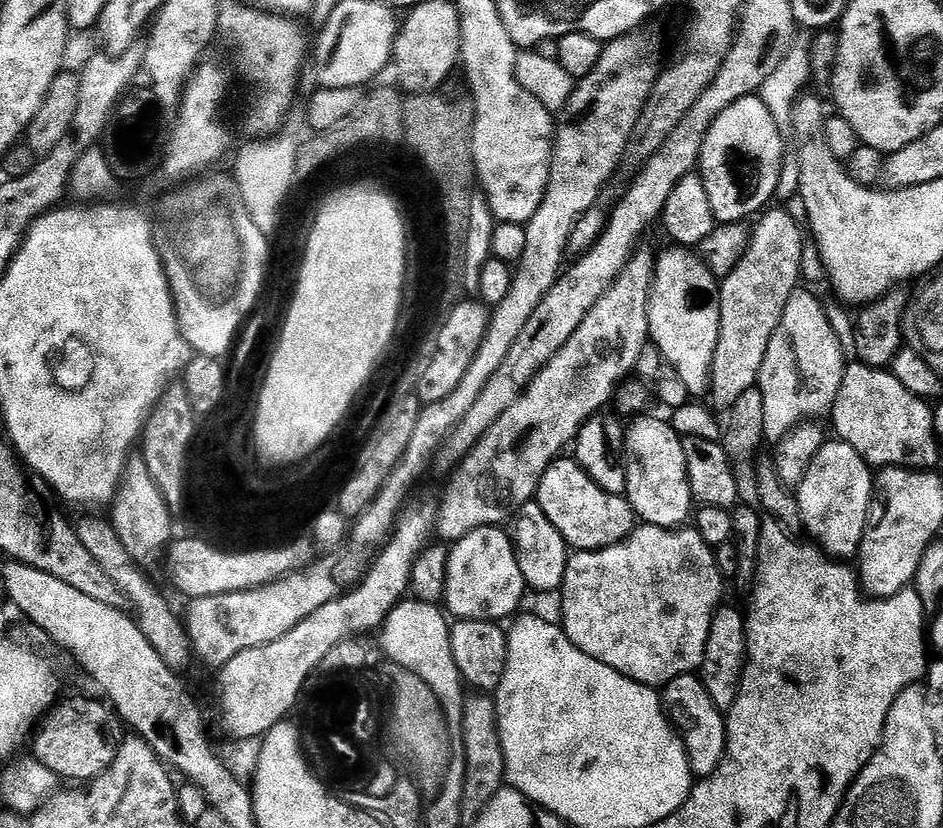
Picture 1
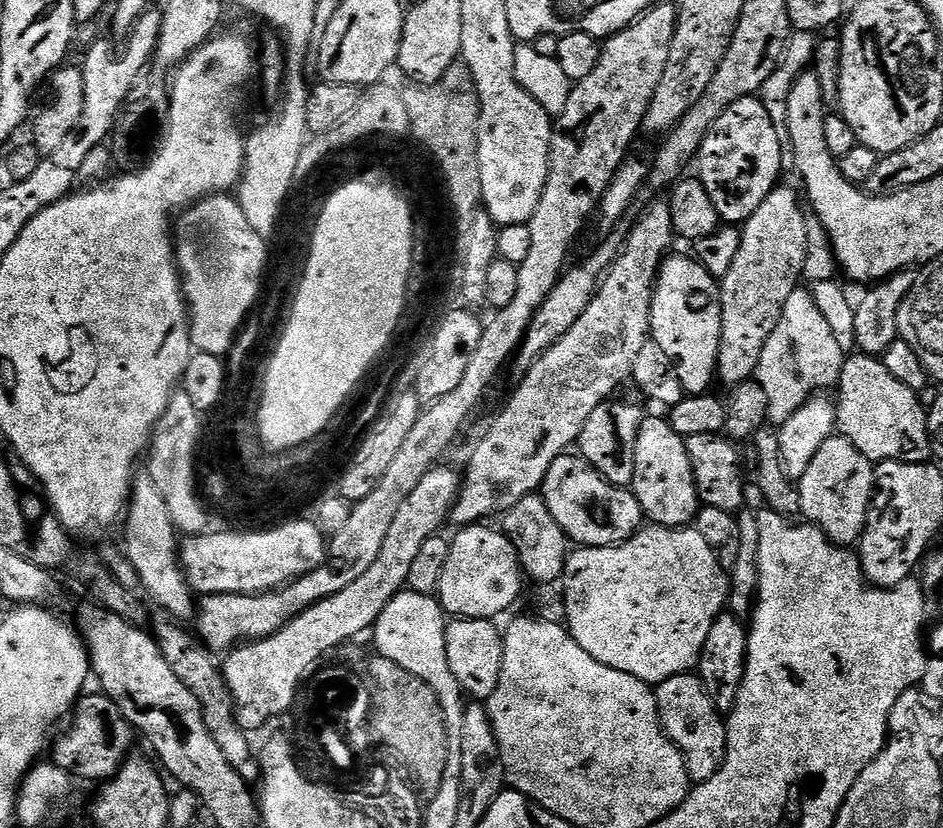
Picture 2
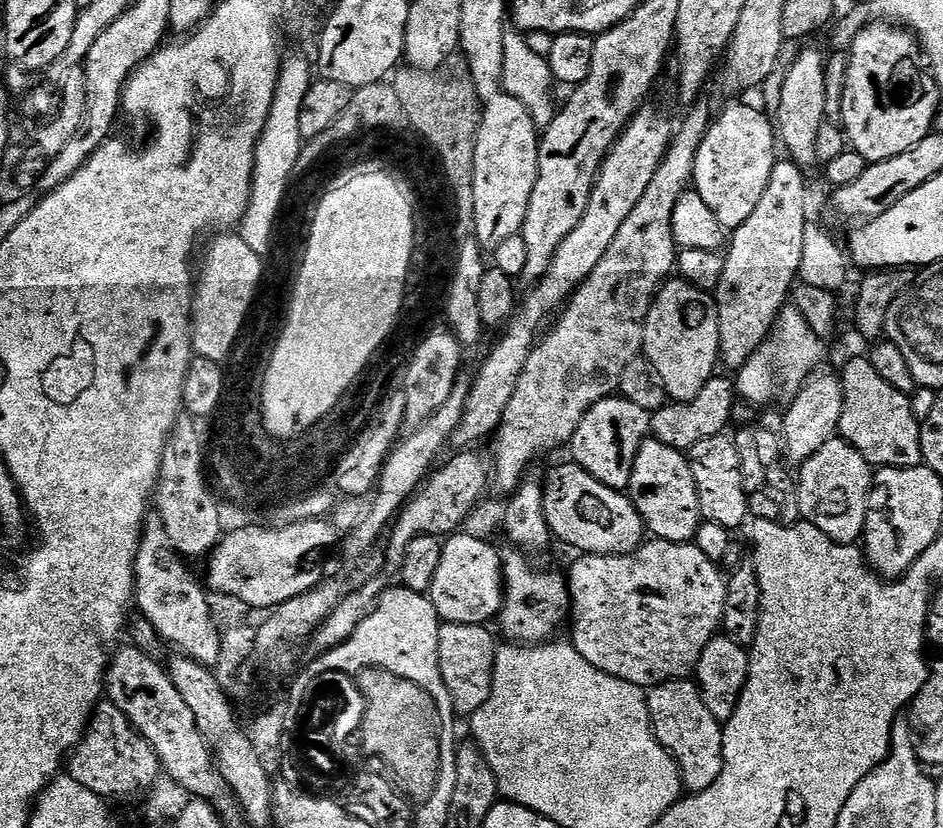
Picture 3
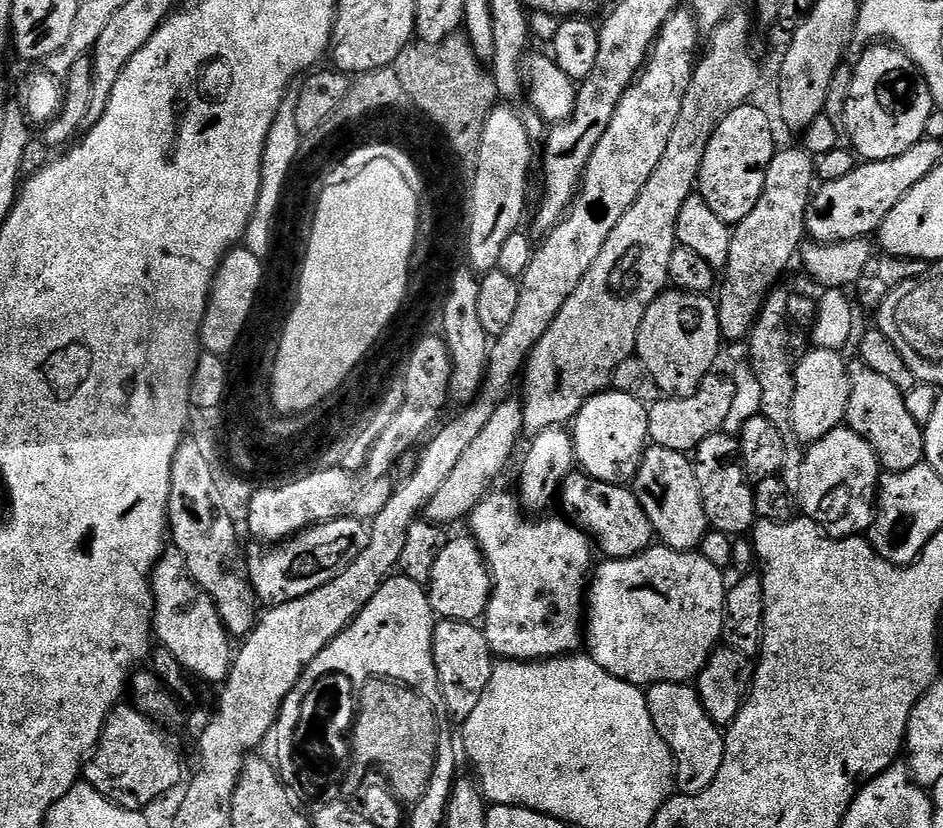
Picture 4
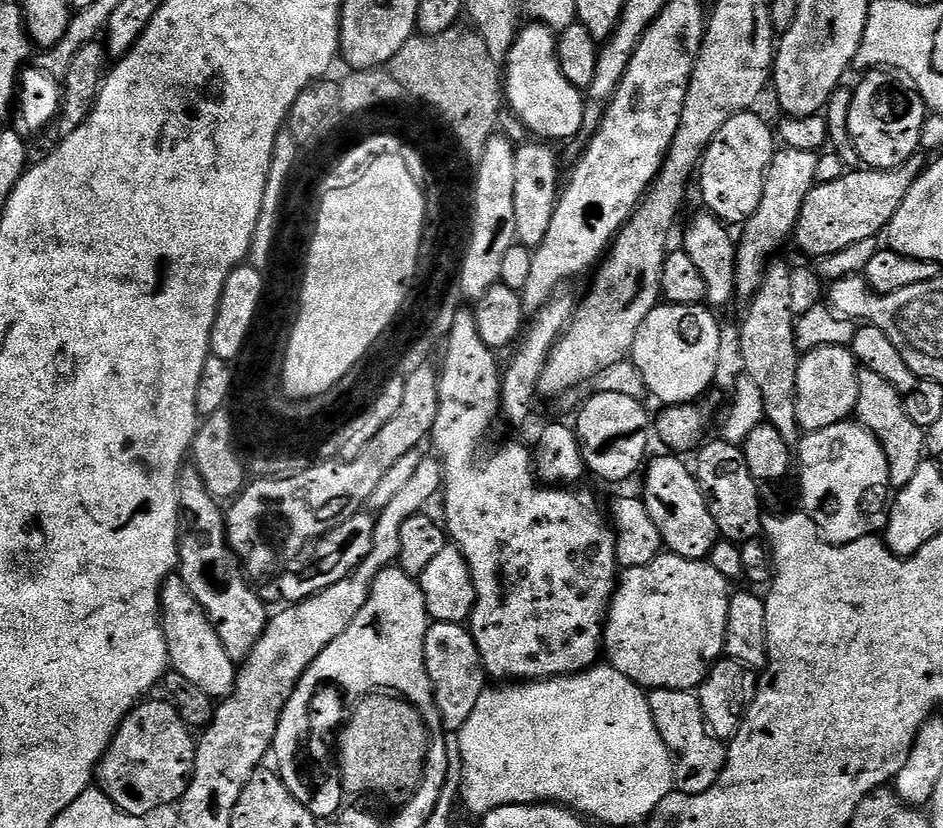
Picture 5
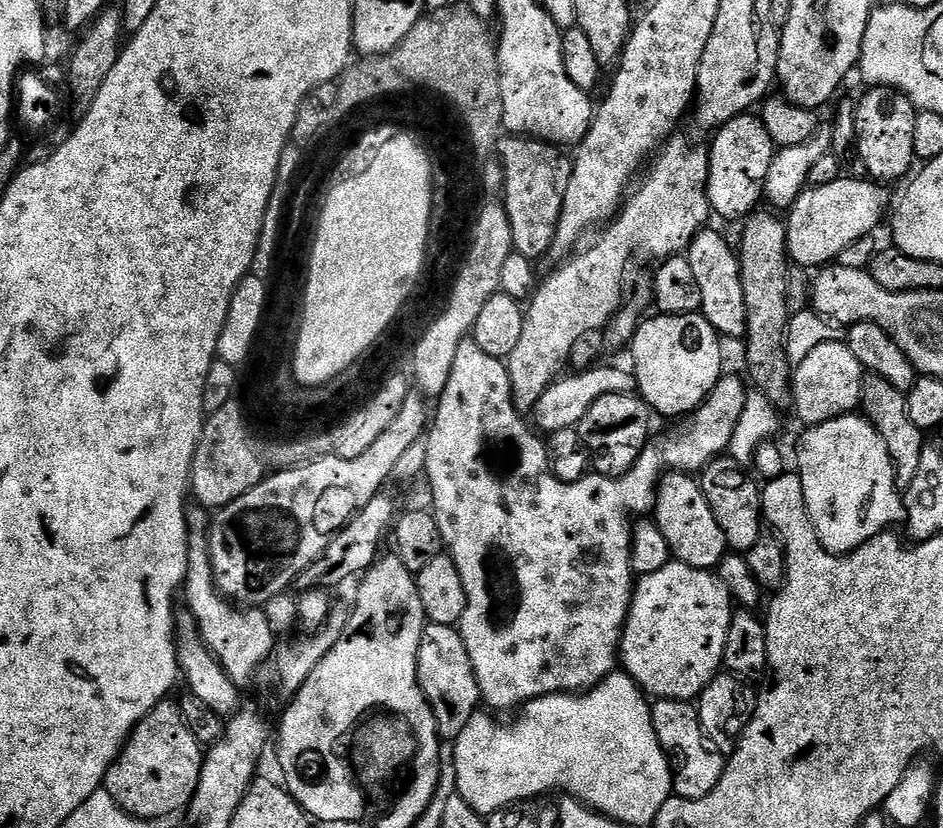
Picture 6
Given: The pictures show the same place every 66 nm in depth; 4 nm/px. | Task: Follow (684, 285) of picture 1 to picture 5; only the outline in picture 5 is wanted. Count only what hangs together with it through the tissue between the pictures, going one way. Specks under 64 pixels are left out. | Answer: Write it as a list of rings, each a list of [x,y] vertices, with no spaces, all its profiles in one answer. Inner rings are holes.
[[[661,302],[638,326],[630,359],[638,366],[649,393],[656,395],[661,405],[699,401],[713,387],[712,379],[720,368],[720,324],[711,314],[704,304]]]

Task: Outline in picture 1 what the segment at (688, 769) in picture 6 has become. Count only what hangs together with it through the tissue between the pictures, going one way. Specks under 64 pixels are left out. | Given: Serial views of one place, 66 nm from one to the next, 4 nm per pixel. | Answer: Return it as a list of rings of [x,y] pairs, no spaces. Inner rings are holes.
[[[699,675],[679,676],[674,678],[674,682],[664,685],[662,703],[668,719],[684,743],[693,777],[703,778],[714,774],[714,770],[718,770],[718,766],[724,761],[724,751],[728,745],[728,725],[725,713],[720,712],[718,706],[714,706],[710,694],[706,694],[706,686]]]

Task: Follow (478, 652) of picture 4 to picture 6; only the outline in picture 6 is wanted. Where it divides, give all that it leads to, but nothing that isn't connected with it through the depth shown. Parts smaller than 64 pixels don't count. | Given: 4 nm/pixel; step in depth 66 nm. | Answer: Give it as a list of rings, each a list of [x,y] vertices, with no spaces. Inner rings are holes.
[[[425,623],[422,642],[418,646],[418,676],[428,704],[434,710],[441,737],[448,742],[455,741],[482,704],[475,666],[470,662],[470,654],[466,652],[466,642],[462,642],[459,627]]]

